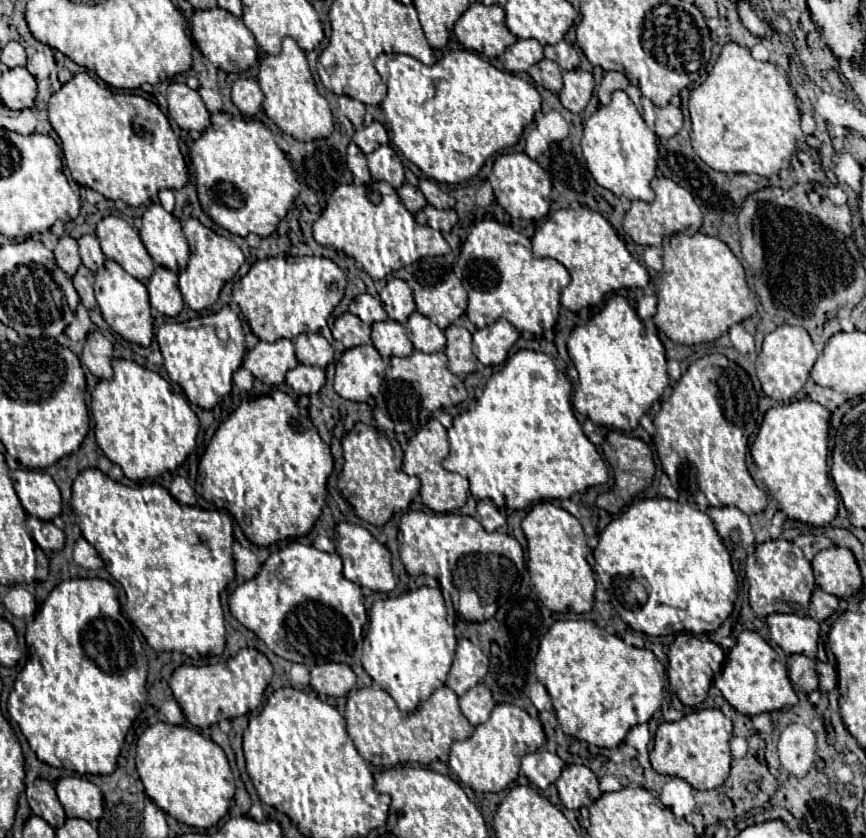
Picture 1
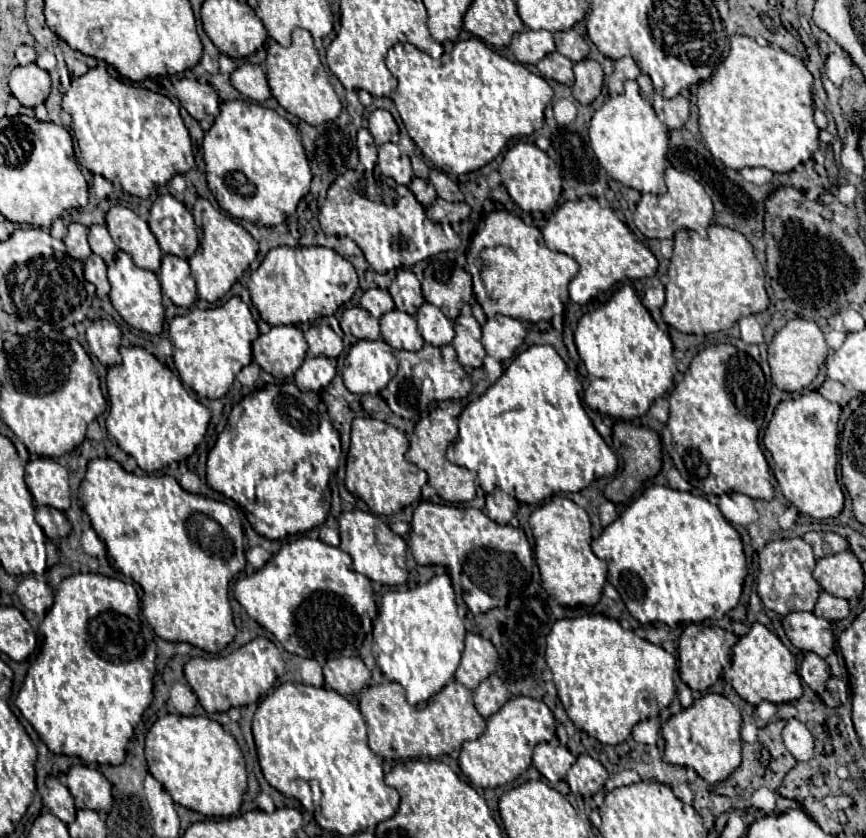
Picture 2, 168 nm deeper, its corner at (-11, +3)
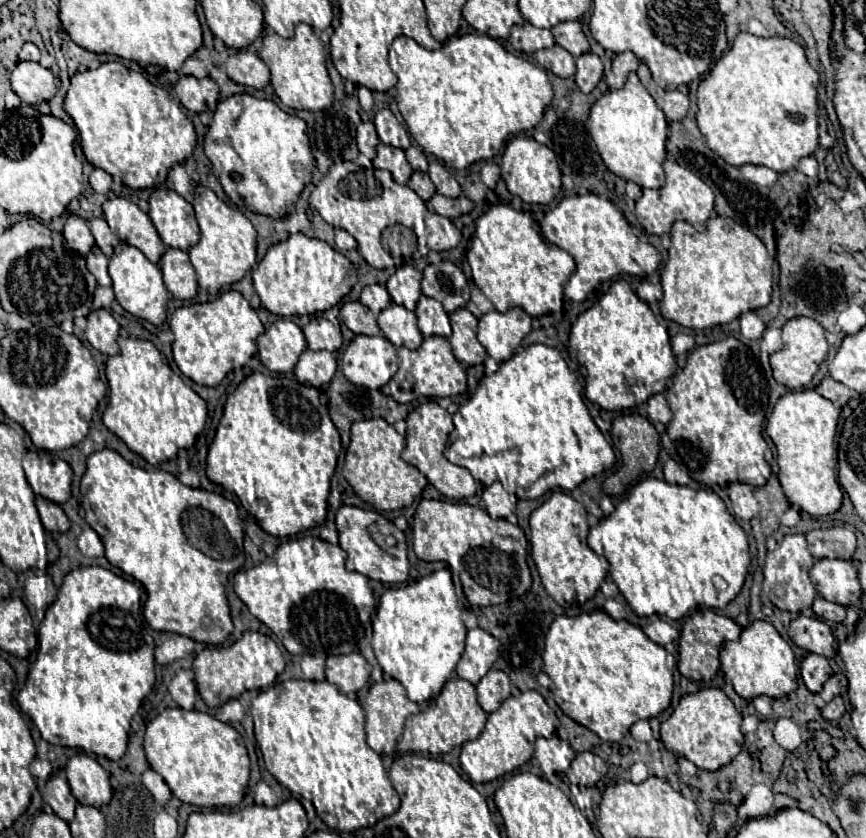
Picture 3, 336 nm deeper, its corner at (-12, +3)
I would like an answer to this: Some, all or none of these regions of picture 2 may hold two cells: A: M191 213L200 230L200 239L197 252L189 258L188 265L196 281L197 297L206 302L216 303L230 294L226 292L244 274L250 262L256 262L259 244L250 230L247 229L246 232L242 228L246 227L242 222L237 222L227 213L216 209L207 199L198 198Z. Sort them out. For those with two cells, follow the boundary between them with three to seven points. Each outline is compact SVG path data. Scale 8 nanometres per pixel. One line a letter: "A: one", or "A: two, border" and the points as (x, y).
A: one

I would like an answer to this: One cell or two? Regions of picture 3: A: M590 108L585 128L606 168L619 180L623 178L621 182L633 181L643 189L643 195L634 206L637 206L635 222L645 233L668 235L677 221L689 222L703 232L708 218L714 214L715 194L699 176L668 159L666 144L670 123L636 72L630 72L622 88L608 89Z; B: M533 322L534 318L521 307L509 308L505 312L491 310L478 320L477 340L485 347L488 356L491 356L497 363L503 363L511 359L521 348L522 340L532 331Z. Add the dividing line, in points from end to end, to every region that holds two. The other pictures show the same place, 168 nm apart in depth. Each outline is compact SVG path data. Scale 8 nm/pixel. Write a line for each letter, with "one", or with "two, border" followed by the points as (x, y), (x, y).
A: two, border (667, 159), (662, 163), (665, 177), (663, 185), (658, 188), (645, 187), (643, 189)
B: one

